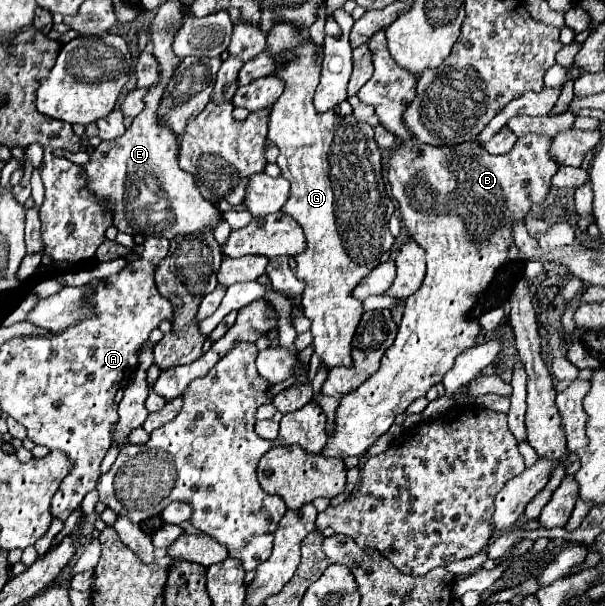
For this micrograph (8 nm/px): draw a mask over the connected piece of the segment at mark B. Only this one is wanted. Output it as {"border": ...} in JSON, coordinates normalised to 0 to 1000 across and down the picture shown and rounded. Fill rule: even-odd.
{"border":[[[869,221],[856,228],[850,244],[836,254],[813,257],[787,231],[767,234],[757,241],[721,244],[688,228],[664,234],[648,248],[641,297],[648,307],[648,323],[658,333],[661,356],[678,389],[704,413],[704,455],[698,472],[671,492],[668,525],[655,551],[651,568],[635,581],[625,614],[605,627],[592,644],[565,653],[555,690],[552,713],[542,719],[542,733],[532,743],[532,752],[579,756],[598,752],[641,706],[651,700],[651,690],[694,653],[731,630],[734,617],[747,607],[750,591],[783,571],[783,561],[793,548],[790,528],[774,528],[770,515],[783,505],[787,488],[813,465],[817,449],[840,422],[840,406],[846,403],[846,366],[863,363],[879,337],[899,333],[909,317],[909,297],[922,284],[922,271],[906,257],[909,228],[889,221]]]}

